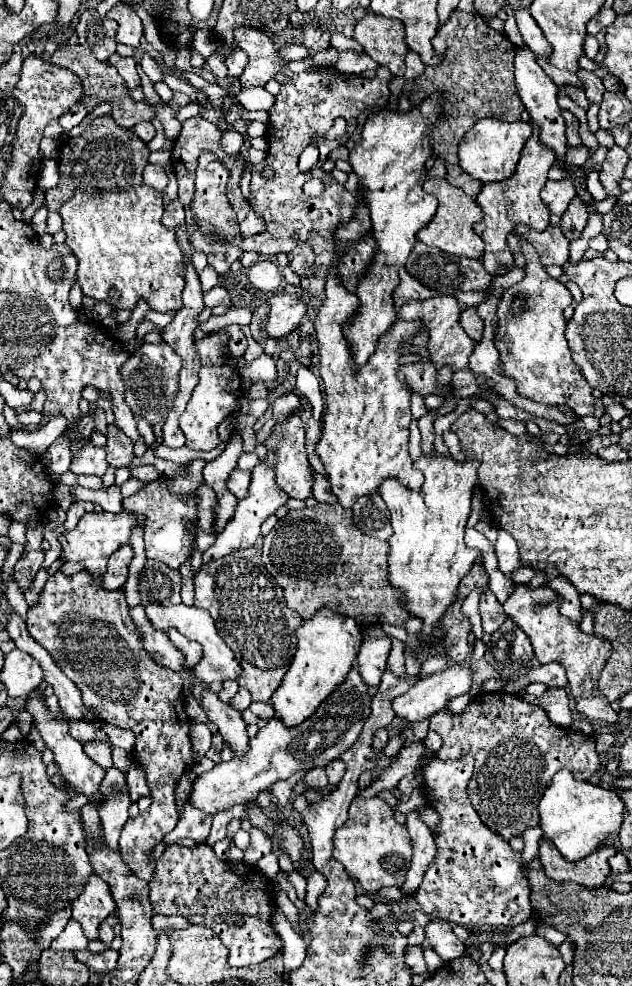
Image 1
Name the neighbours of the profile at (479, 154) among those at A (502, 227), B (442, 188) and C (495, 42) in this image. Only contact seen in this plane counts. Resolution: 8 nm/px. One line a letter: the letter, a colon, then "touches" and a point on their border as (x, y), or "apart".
A: touches (518, 160)
B: apart
C: touches (466, 133)

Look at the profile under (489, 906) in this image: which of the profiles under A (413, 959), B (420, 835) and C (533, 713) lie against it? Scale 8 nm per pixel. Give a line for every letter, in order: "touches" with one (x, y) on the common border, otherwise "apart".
A: apart
B: touches (428, 864)
C: touches (468, 796)

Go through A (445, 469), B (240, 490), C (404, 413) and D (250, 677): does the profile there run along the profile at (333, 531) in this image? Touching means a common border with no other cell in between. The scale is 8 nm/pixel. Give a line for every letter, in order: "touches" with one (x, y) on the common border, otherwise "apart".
A: touches (387, 571)
B: apart
C: touches (344, 506)
D: touches (277, 582)

